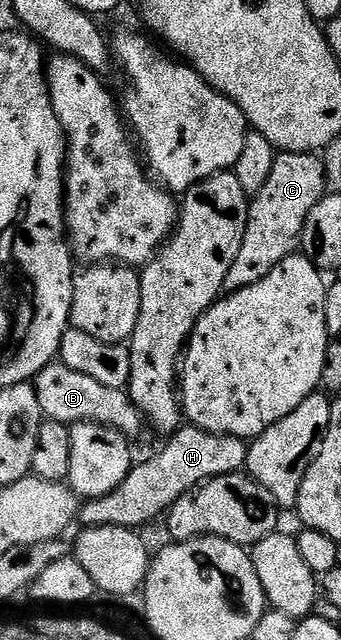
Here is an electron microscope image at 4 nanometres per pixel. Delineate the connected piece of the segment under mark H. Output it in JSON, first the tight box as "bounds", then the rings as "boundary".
{"bounds":[79,425,249,529],"boundary":[[[182,425],[168,436],[165,448],[146,463],[138,462],[125,480],[110,493],[98,499],[86,499],[79,507],[79,523],[86,527],[131,527],[141,529],[144,523],[162,518],[183,493],[194,490],[208,479],[236,475],[245,467],[249,455],[246,440],[230,435],[209,433],[192,425]]]}

